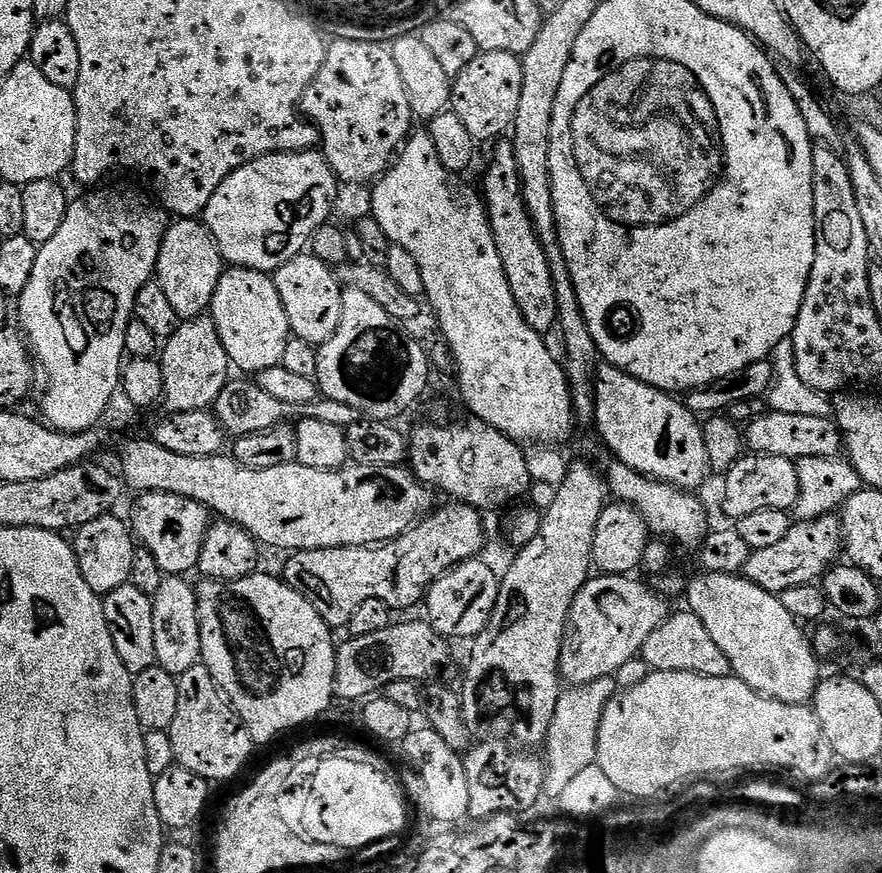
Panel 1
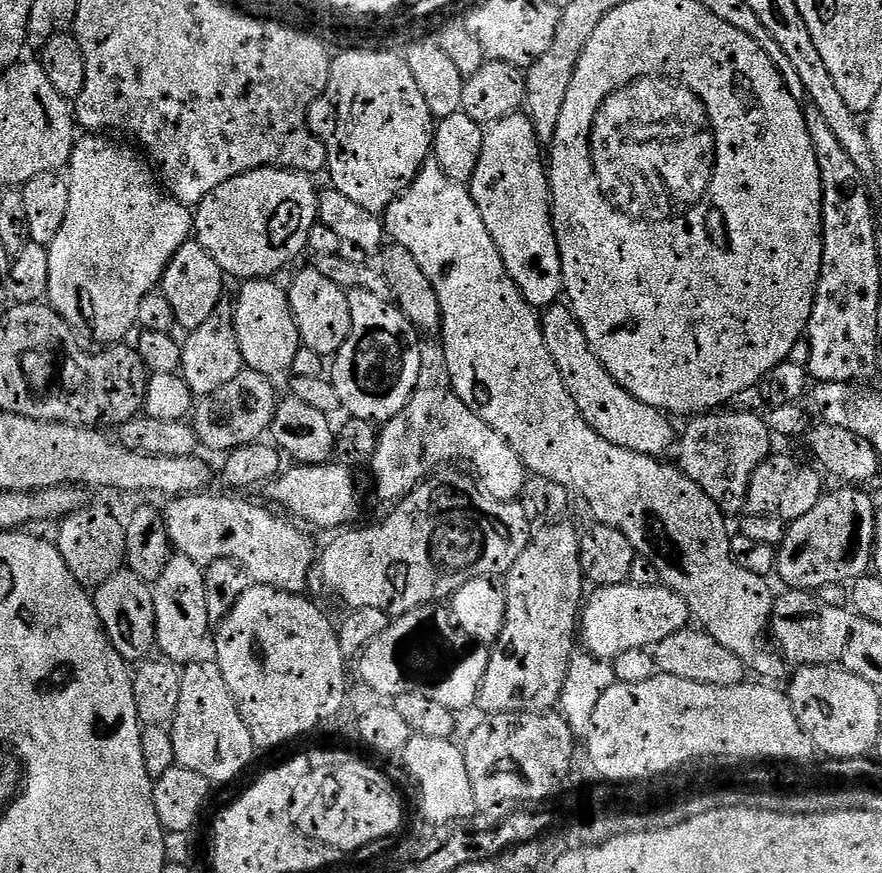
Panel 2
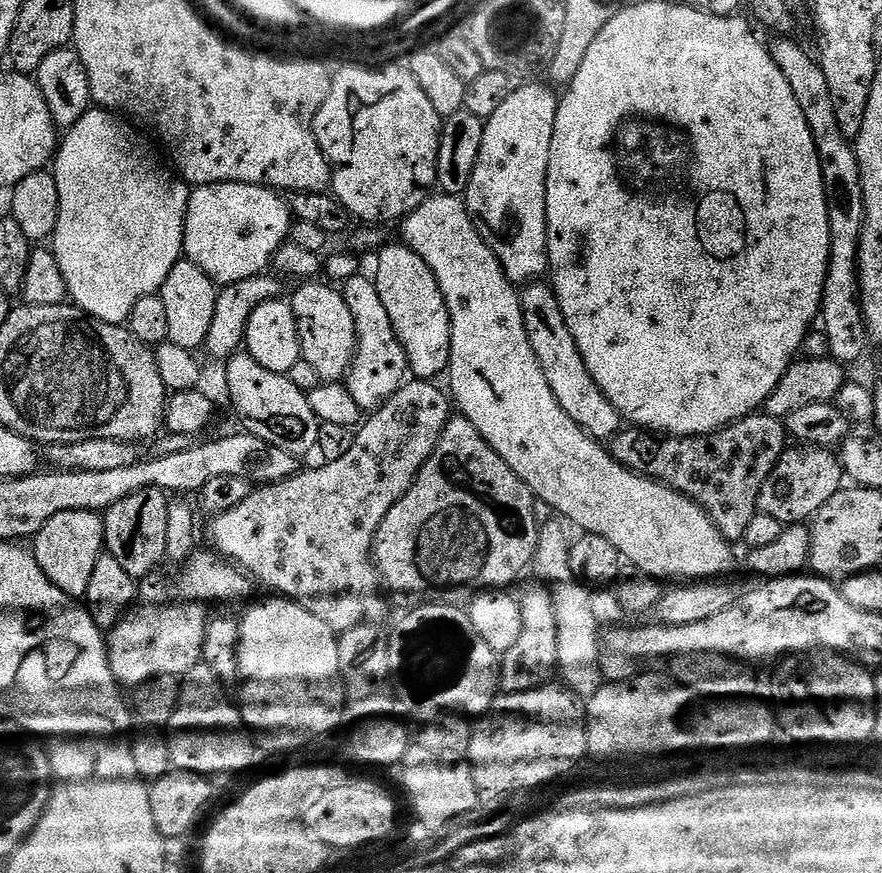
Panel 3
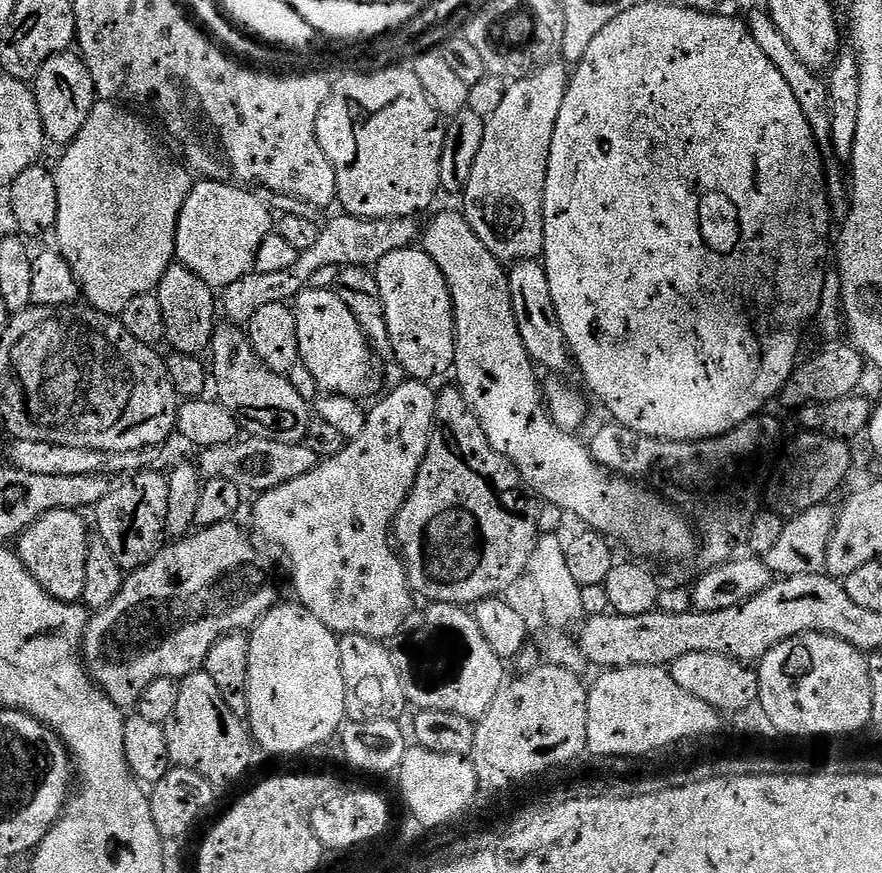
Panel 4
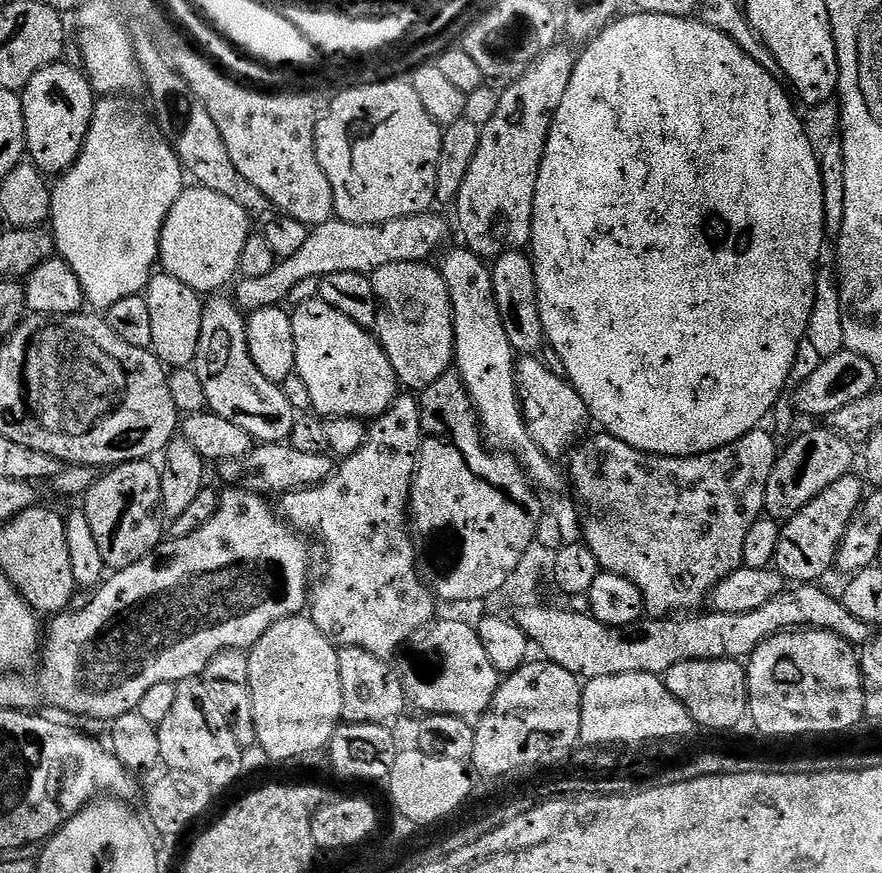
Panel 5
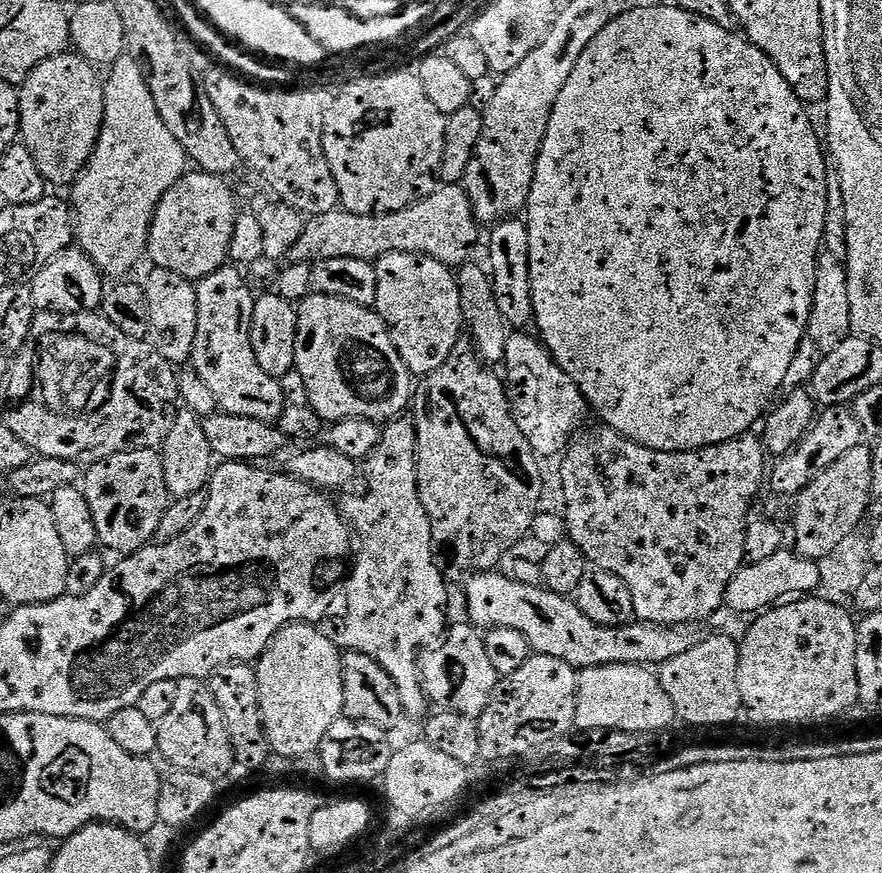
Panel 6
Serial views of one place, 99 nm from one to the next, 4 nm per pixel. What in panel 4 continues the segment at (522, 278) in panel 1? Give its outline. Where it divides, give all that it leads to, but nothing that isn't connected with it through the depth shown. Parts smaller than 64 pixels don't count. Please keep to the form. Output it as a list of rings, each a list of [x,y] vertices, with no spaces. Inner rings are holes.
[[[549,62],[521,80],[509,83],[498,110],[494,110],[494,114],[484,121],[482,146],[478,150],[478,158],[474,158],[470,178],[462,193],[462,215],[486,250],[501,262],[532,262],[544,250],[544,179],[558,110],[562,110],[570,79],[569,73],[564,71],[566,68],[563,63]]]

